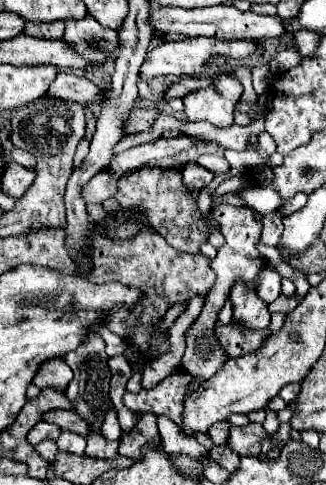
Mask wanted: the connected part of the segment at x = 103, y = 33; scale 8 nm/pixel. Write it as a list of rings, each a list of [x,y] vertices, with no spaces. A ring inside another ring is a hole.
[[[85,16],[81,20],[67,20],[65,22],[65,40],[73,44],[81,54],[85,54],[93,62],[105,62],[111,56],[111,50],[119,46],[119,38],[115,30],[103,28],[93,16]],[[87,48],[99,48],[103,52],[85,52]]]

